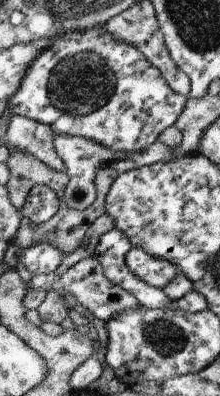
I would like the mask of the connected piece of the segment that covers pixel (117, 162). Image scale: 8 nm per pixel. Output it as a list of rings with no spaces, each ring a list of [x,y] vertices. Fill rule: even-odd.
[[[57,135],[53,136],[53,145],[57,155],[65,162],[65,167],[68,169],[70,175],[70,183],[66,187],[65,193],[61,196],[61,199],[66,204],[70,204],[71,208],[83,211],[87,209],[96,198],[95,177],[99,174],[99,171],[103,170],[103,167],[114,169],[119,174],[125,173],[132,169],[139,169],[143,166],[148,166],[157,162],[175,161],[179,157],[185,157],[187,153],[177,153],[175,149],[177,146],[169,147],[162,142],[155,142],[150,147],[147,147],[145,151],[111,151],[91,139],[85,139],[81,136],[70,135]]]

